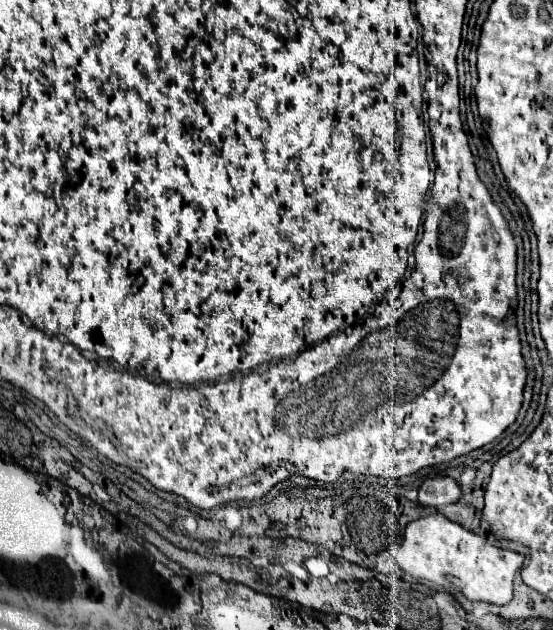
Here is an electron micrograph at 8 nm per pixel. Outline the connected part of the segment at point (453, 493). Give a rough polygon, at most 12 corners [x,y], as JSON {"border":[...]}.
{"border":[[450,477],[426,479],[418,501],[440,507],[462,495]]}

